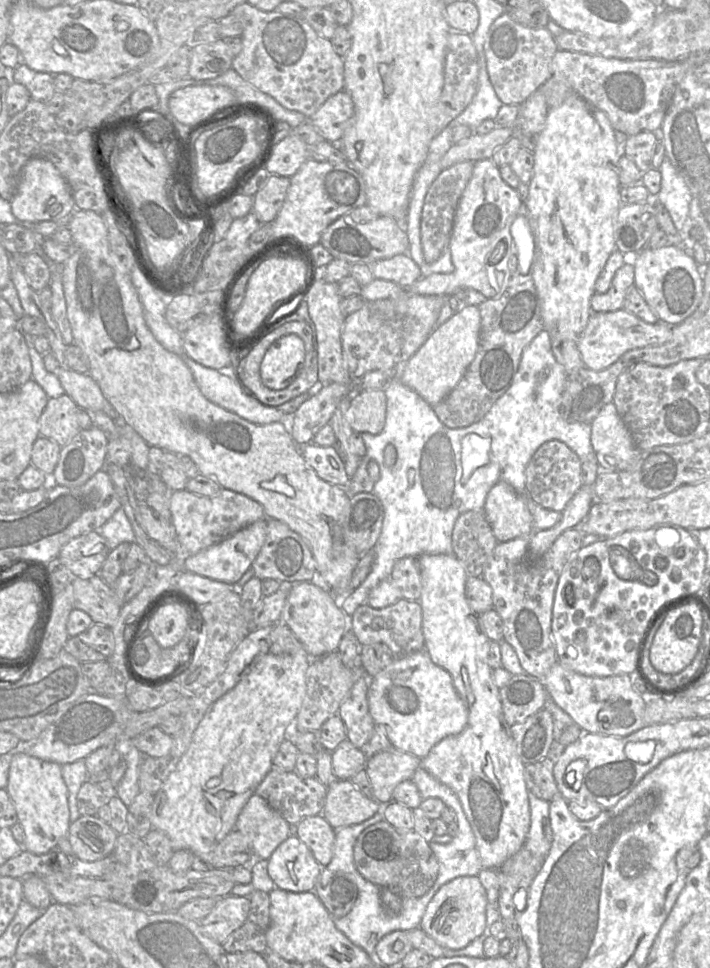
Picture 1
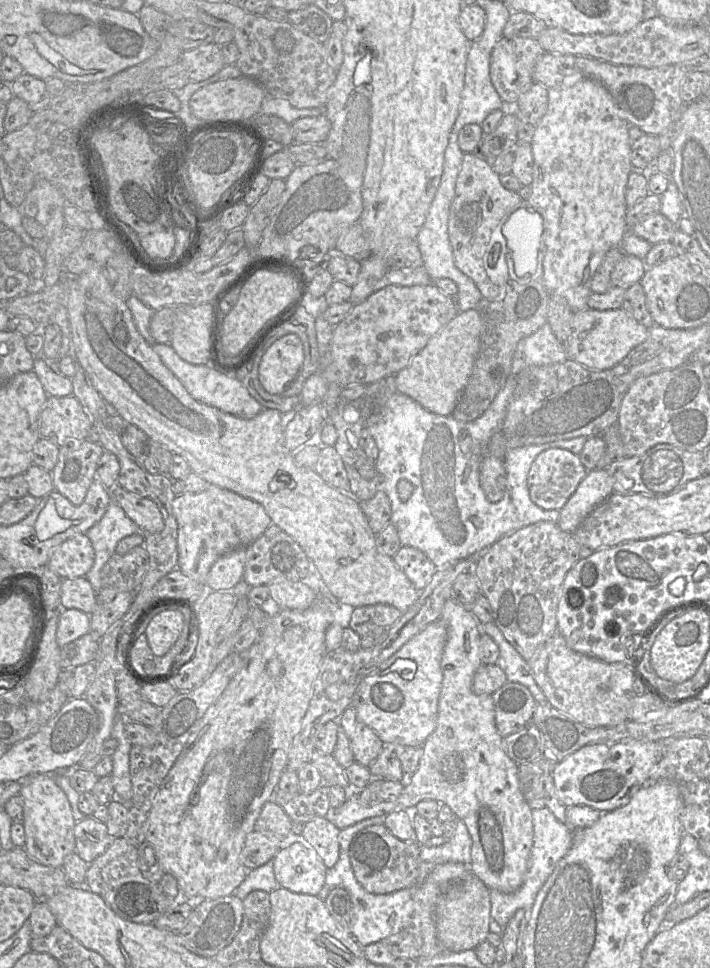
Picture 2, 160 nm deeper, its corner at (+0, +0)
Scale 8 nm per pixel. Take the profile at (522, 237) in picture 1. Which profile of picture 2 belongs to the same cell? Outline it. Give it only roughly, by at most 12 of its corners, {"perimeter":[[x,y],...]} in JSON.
{"perimeter":[[516,209],[502,233],[519,278],[534,274],[542,216]]}

